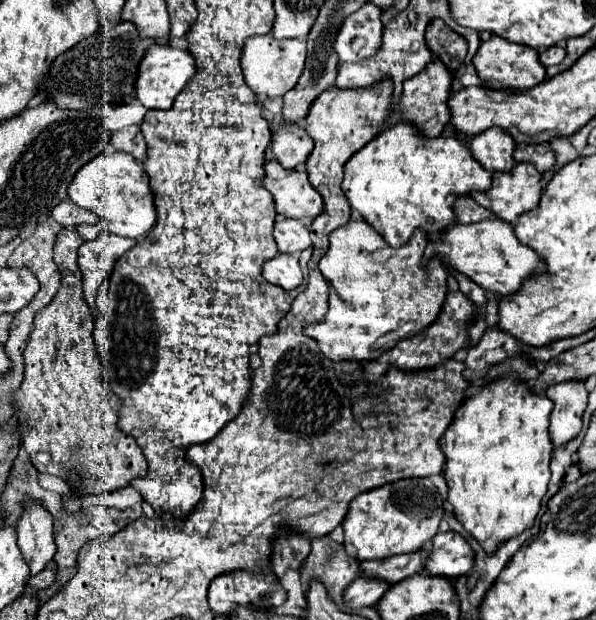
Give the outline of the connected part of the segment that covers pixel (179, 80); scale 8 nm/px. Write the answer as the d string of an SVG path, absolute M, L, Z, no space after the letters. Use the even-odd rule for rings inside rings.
M171 43L153 45L141 61L141 75L137 77L137 99L149 109L169 109L175 97L195 75L195 59L187 49L177 49Z

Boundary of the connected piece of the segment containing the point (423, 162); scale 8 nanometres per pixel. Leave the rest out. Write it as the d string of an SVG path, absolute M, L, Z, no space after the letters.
M401 121L381 131L345 163L341 187L351 207L357 209L391 247L399 247L417 227L435 233L453 223L451 207L455 197L489 189L491 173L473 159L469 147L457 137L439 135L429 139L421 135L421 129L413 127L413 123Z

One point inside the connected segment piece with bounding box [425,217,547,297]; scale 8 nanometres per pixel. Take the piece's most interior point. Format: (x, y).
(488, 252)

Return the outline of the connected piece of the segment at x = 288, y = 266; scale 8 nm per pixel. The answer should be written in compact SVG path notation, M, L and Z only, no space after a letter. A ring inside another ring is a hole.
M285 253L275 255L263 265L263 277L269 283L279 285L287 291L299 287L303 283L303 273L301 273L297 255L285 255Z

